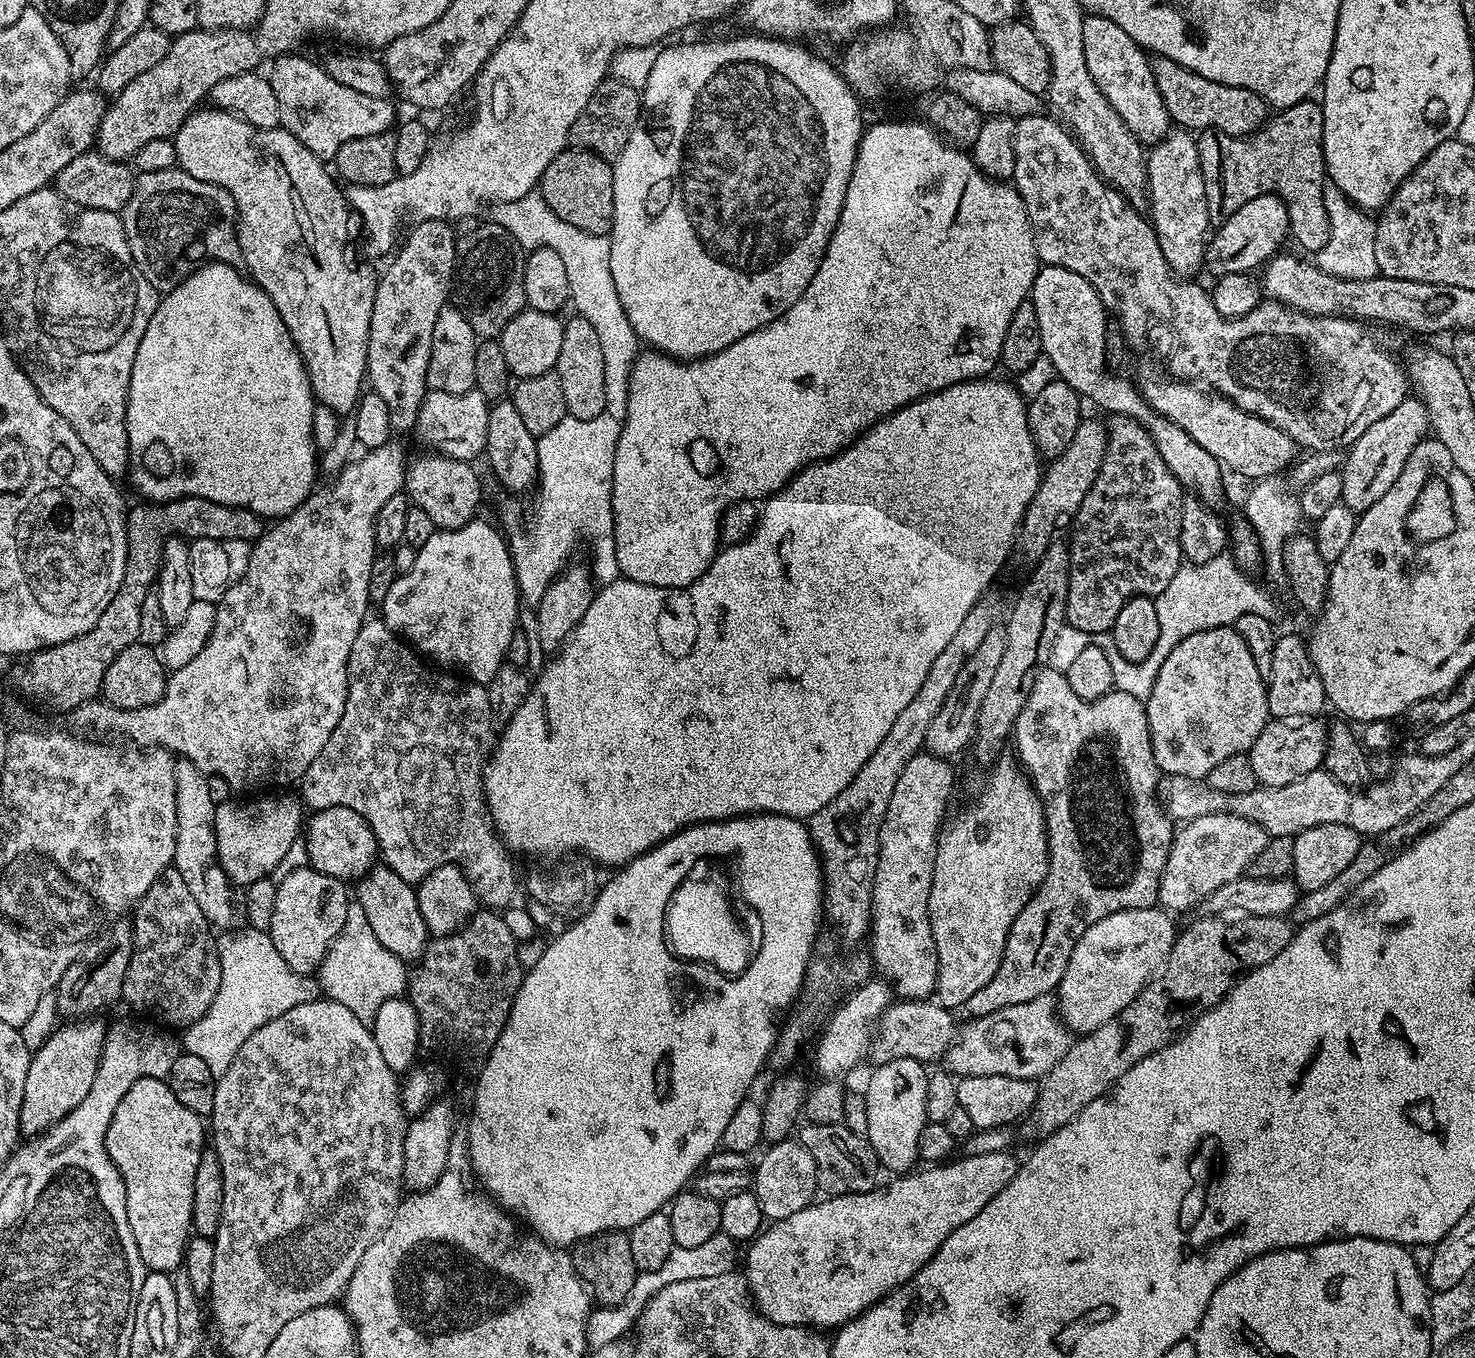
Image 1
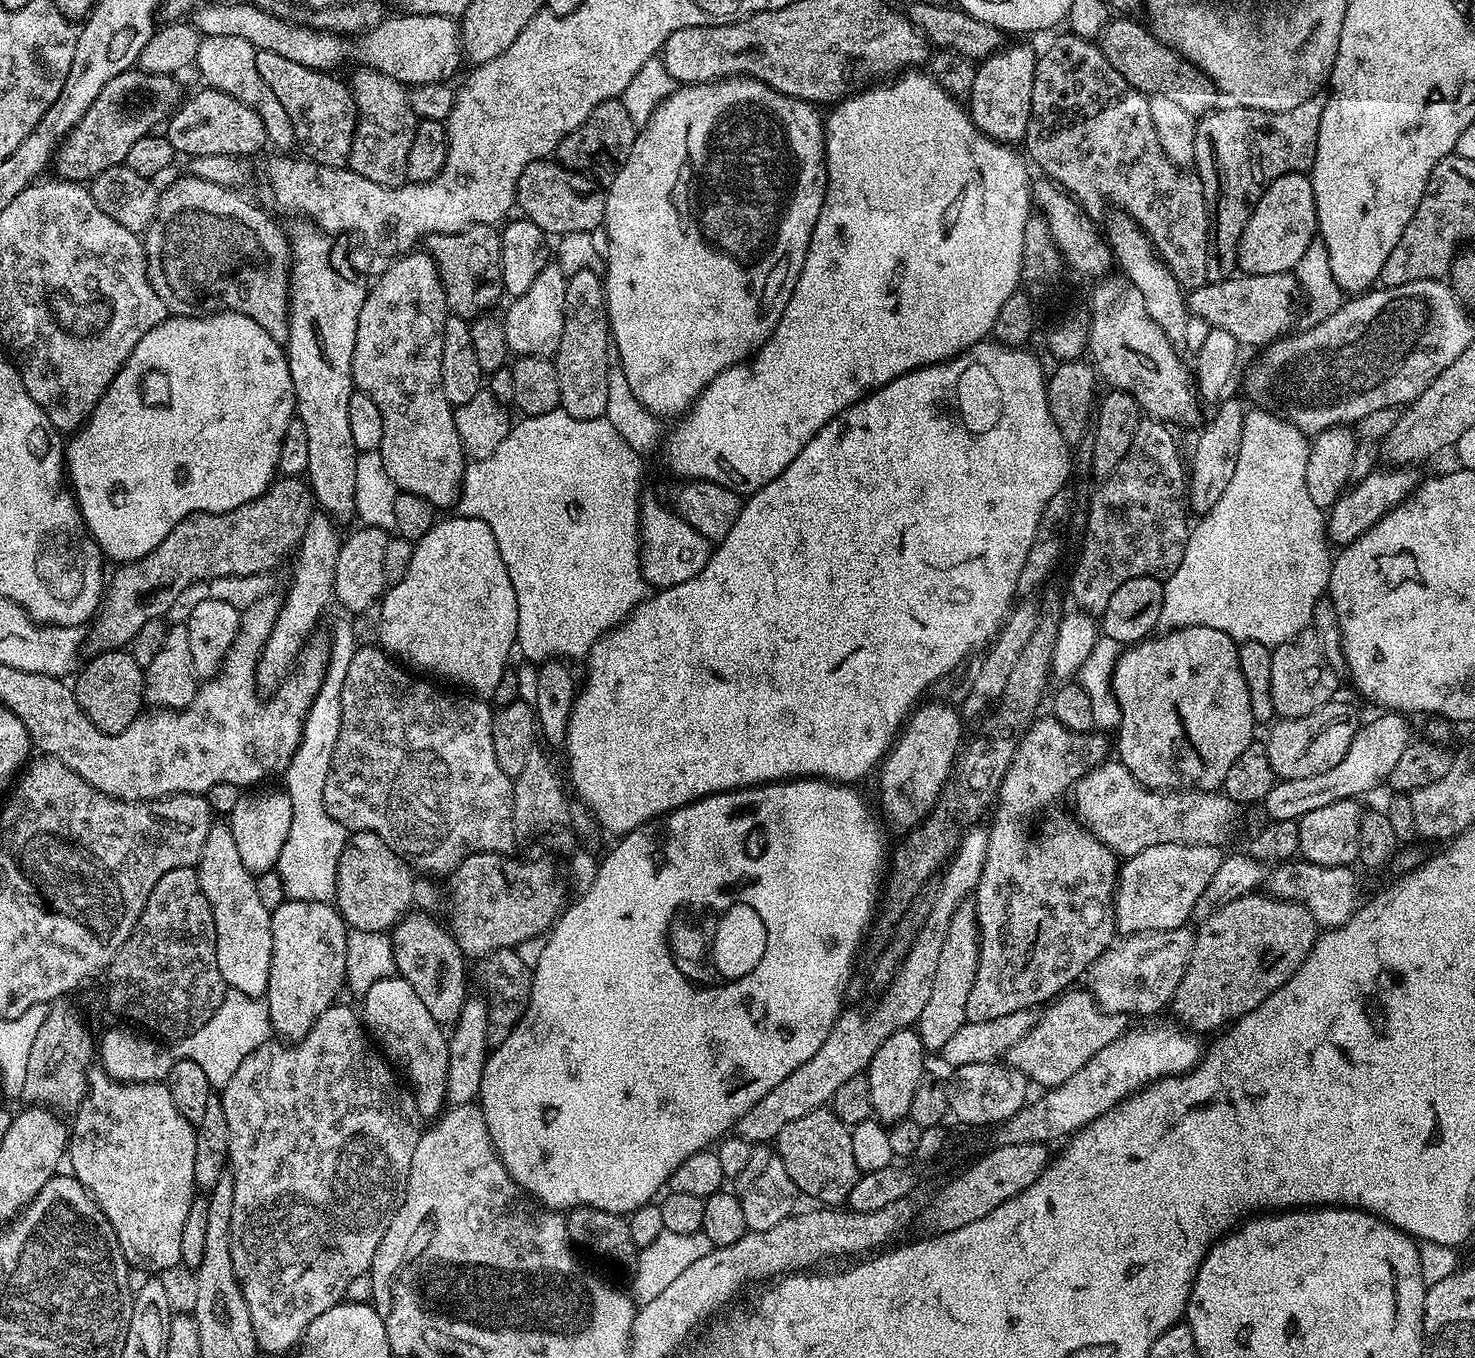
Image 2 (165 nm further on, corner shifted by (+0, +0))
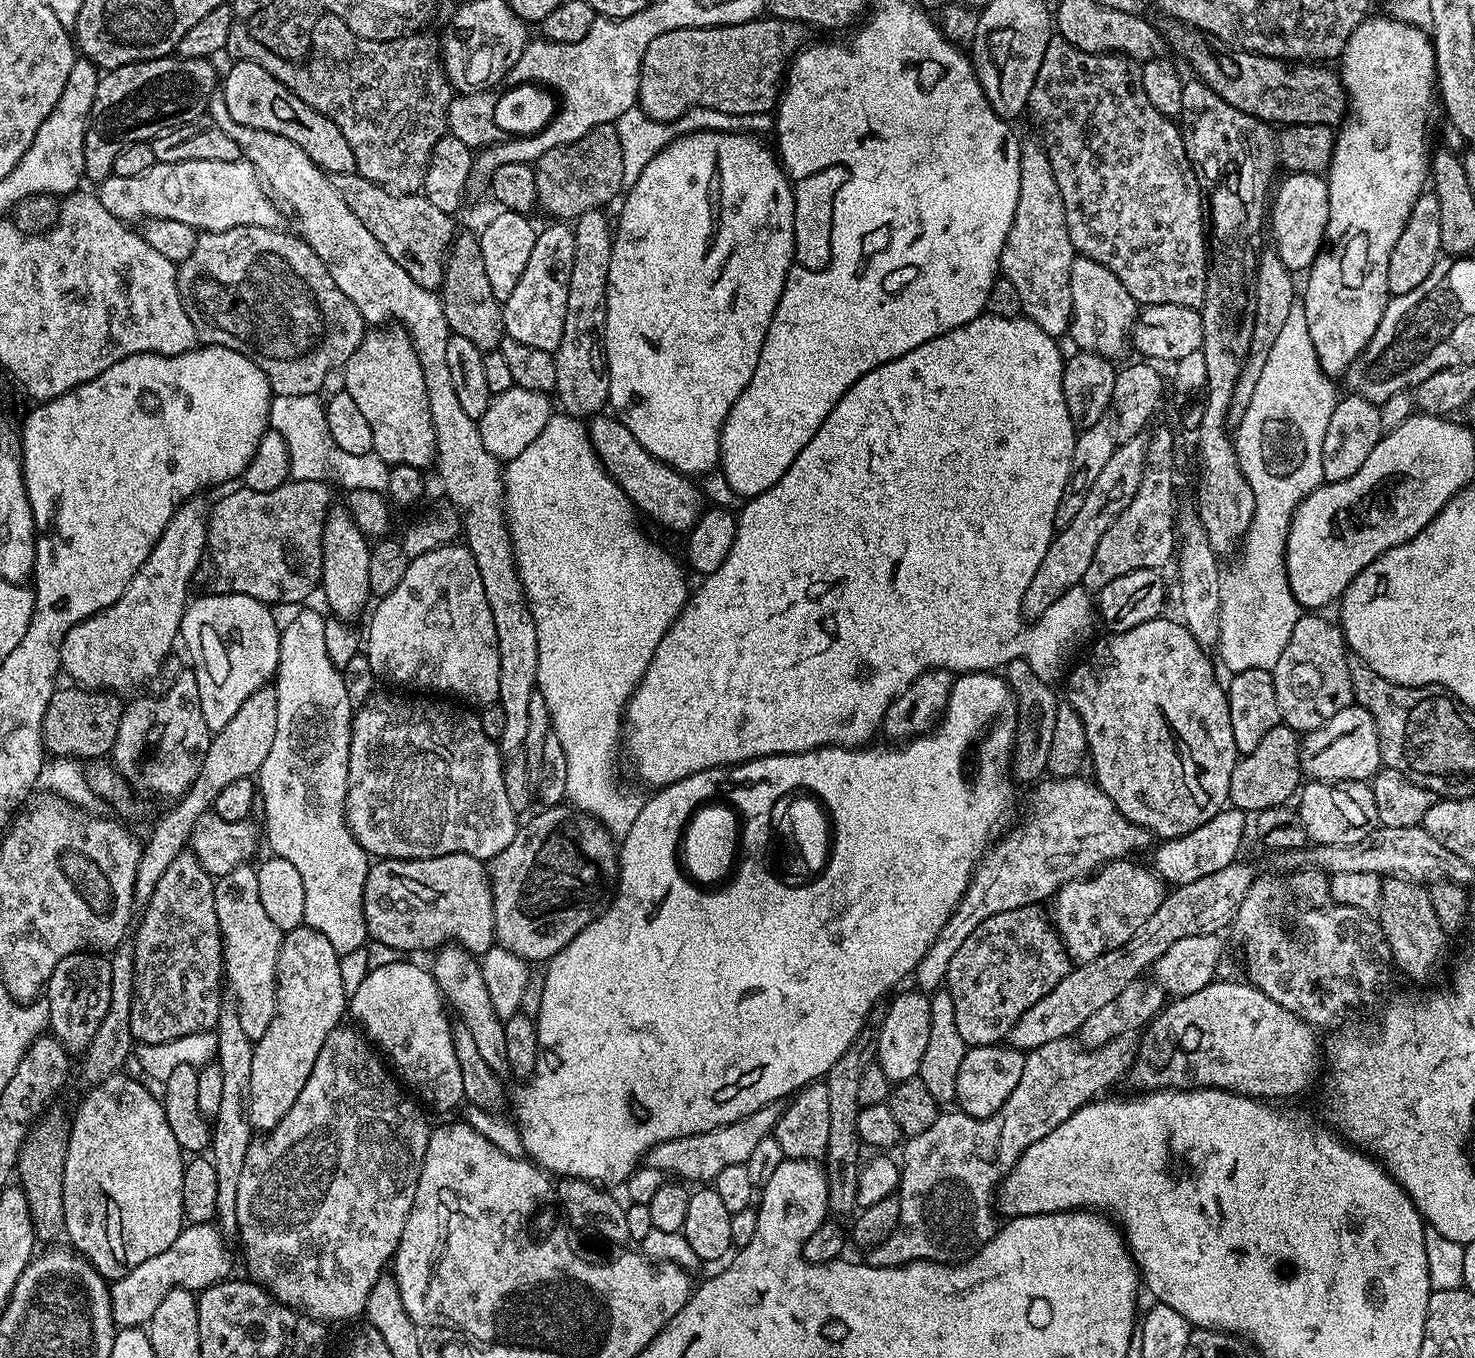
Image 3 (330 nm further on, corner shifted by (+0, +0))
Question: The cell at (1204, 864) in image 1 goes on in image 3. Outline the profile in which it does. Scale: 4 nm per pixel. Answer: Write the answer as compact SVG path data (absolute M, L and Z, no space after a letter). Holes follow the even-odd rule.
M1128 858L1113 860L1095 874L1072 880L1056 891L1050 916L1064 941L1064 948L1076 964L1094 962L1094 958L1130 942L1130 938L1146 926L1146 918L1162 906L1166 895L1164 881L1151 867L1143 868L1132 862Z

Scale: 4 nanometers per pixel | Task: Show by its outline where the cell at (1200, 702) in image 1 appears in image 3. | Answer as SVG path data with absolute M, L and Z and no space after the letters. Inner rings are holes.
M1157 618L1150 622L1142 622L1142 626L1134 626L1134 630L1104 634L1100 641L1097 639L1091 645L1093 648L1088 660L1082 661L1080 665L1077 663L1067 673L1069 676L1066 703L1076 711L1078 718L1082 718L1082 726L1086 726L1090 768L1096 771L1094 783L1107 794L1110 802L1114 802L1114 806L1118 806L1118 810L1123 816L1130 818L1130 822L1142 826L1146 831L1152 833L1153 837L1160 840L1173 840L1179 836L1190 834L1190 830L1198 830L1198 826L1202 826L1202 822L1210 822L1210 818L1214 818L1214 814L1224 811L1228 804L1230 774L1234 774L1238 753L1234 746L1234 729L1230 727L1228 694L1225 685L1216 681L1212 660L1207 656L1209 653L1191 636L1190 630L1179 619L1164 619Z

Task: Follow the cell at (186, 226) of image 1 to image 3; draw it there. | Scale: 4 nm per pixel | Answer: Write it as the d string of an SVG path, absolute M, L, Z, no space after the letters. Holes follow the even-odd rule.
M253 224L234 226L230 230L222 230L221 232L200 232L197 235L196 245L190 258L179 261L176 270L176 281L180 287L182 306L186 306L186 314L190 314L190 322L194 322L197 337L204 344L226 346L230 350L238 350L238 354L246 354L246 358L253 360L267 374L272 391L278 396L282 394L319 393L321 391L319 388L327 382L328 375L335 368L336 371L343 369L350 354L354 354L354 350L358 350L366 331L366 325L358 306L354 306L354 302L350 302L350 298L346 298L346 294L342 294L342 290L338 290L338 286L334 282L334 278L330 278L330 270L326 270L322 258L318 258L318 254L314 254L314 250L310 245L305 244L299 235L291 235L287 236L284 230L263 228Z

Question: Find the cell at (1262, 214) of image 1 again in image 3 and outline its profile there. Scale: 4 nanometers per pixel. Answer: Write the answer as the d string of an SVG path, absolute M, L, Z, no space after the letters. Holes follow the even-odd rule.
M1294 172L1285 177L1270 200L1272 240L1276 243L1273 245L1278 258L1282 258L1293 273L1299 274L1312 267L1324 246L1324 231L1328 225L1328 181L1315 172Z

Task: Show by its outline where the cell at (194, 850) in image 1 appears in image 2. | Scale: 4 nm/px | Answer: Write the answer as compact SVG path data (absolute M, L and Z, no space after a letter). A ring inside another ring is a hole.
M213 823L195 870L198 882L202 882L202 894L206 894L206 902L210 902L214 914L218 970L222 970L225 985L251 998L263 997L270 982L272 913L258 898L256 876L242 866L234 834L227 823Z

